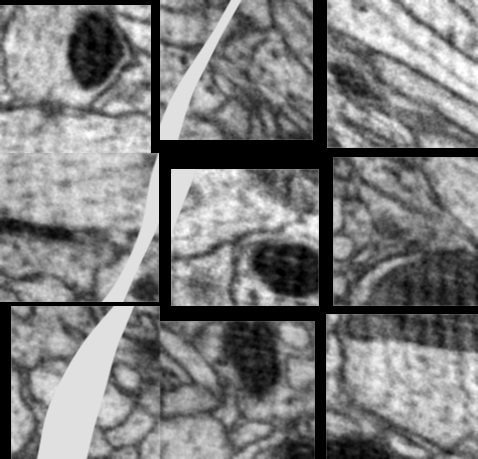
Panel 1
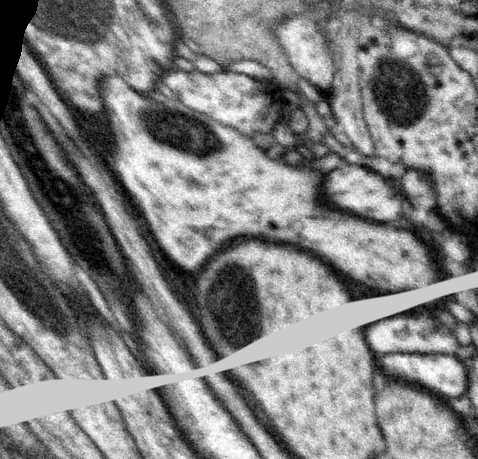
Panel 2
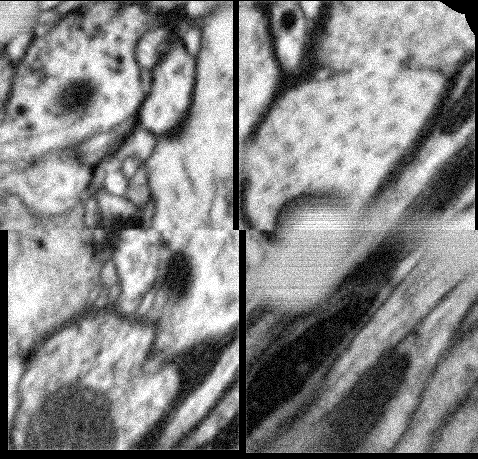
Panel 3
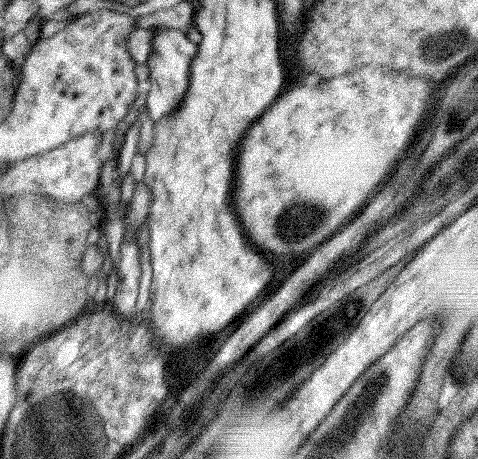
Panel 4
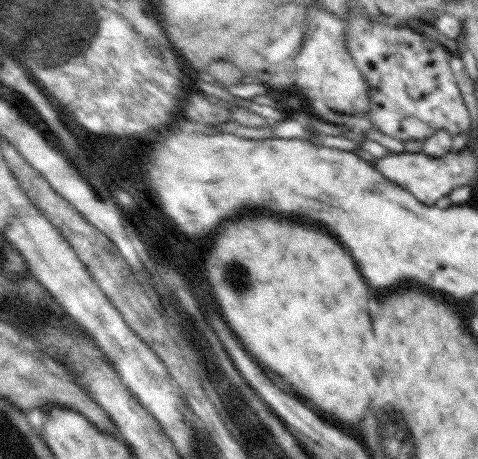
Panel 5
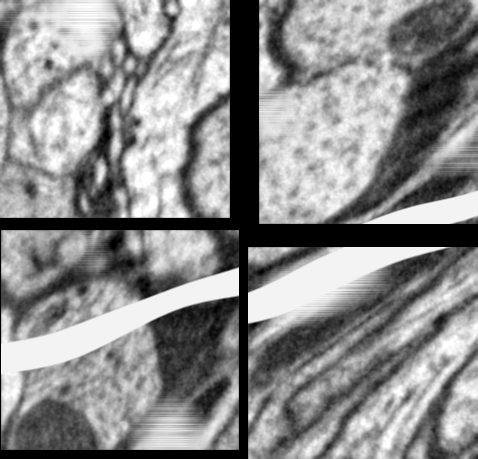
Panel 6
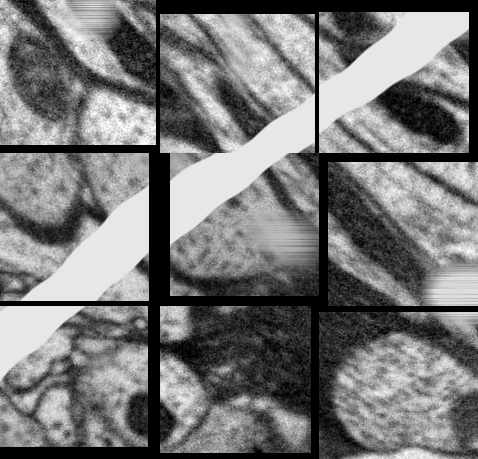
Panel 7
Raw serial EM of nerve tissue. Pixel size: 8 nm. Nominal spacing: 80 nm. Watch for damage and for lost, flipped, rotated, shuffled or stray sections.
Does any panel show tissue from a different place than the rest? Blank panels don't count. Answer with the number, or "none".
1

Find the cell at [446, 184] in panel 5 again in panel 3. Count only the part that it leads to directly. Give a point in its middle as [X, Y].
[173, 81]

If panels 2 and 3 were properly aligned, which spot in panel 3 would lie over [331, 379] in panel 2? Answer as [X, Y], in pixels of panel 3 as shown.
[351, 110]

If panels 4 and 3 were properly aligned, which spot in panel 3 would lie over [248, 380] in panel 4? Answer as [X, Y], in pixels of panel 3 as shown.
[255, 373]

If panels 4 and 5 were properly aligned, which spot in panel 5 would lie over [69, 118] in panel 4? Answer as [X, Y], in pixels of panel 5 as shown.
[370, 74]

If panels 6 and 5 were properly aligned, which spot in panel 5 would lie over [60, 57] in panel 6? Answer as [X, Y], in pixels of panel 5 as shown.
[397, 85]

